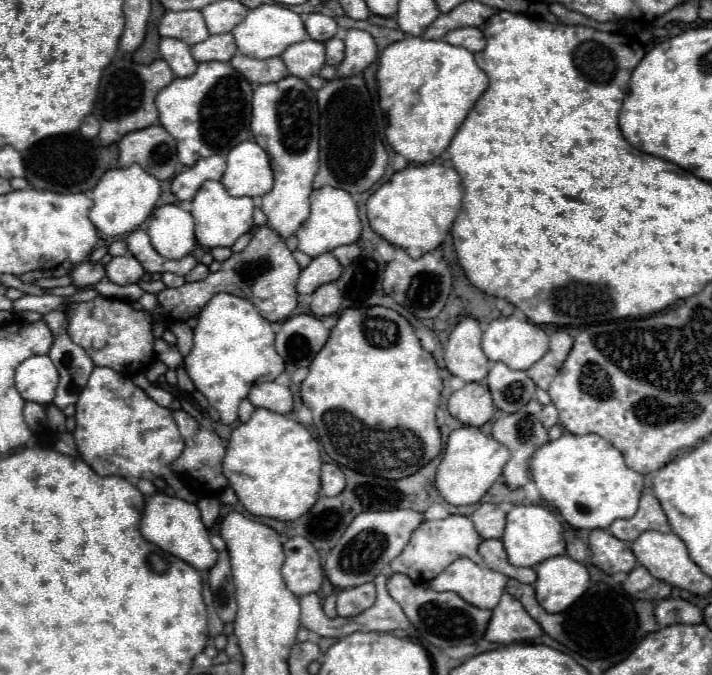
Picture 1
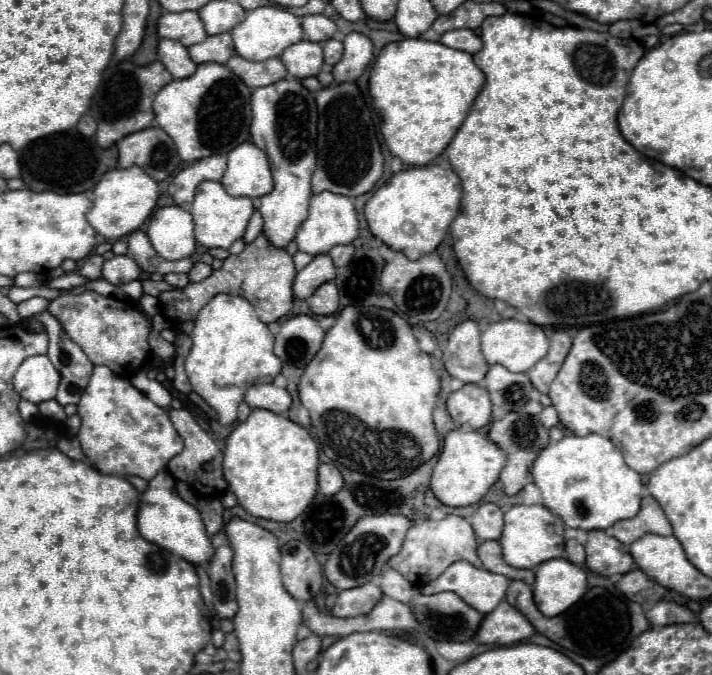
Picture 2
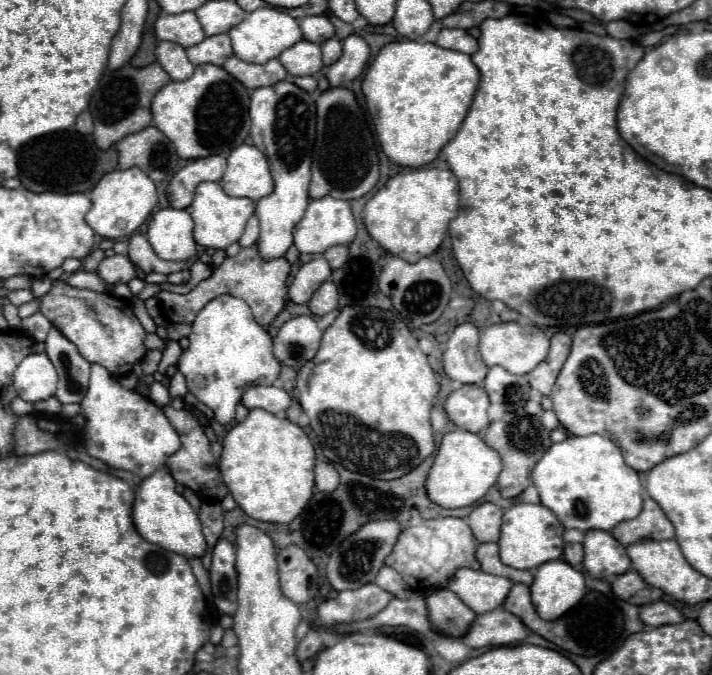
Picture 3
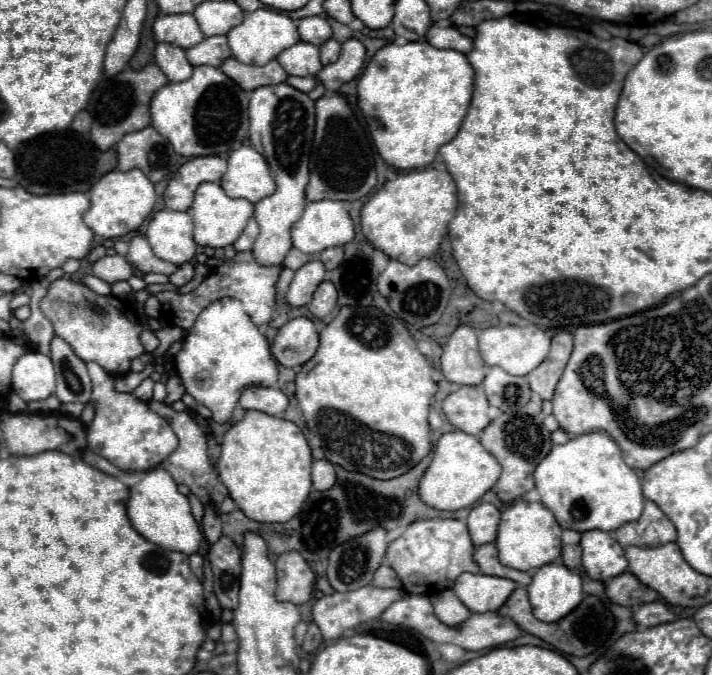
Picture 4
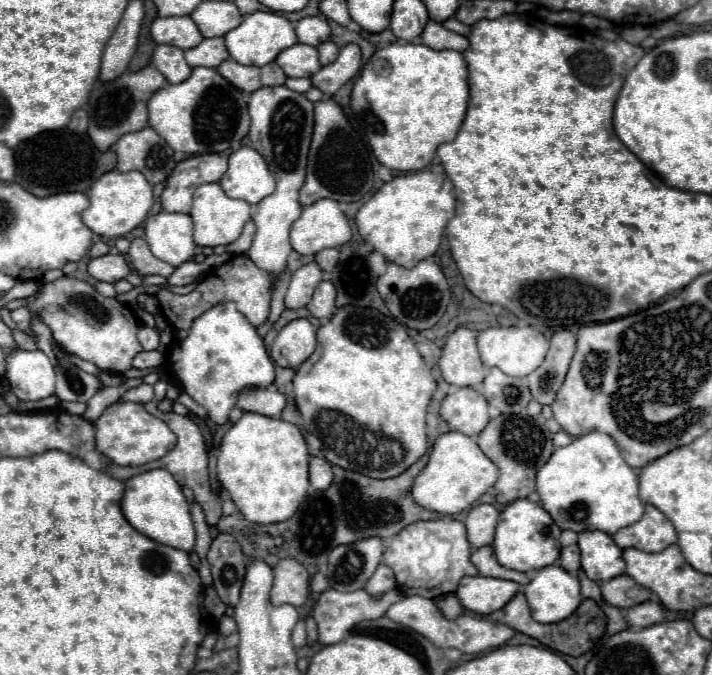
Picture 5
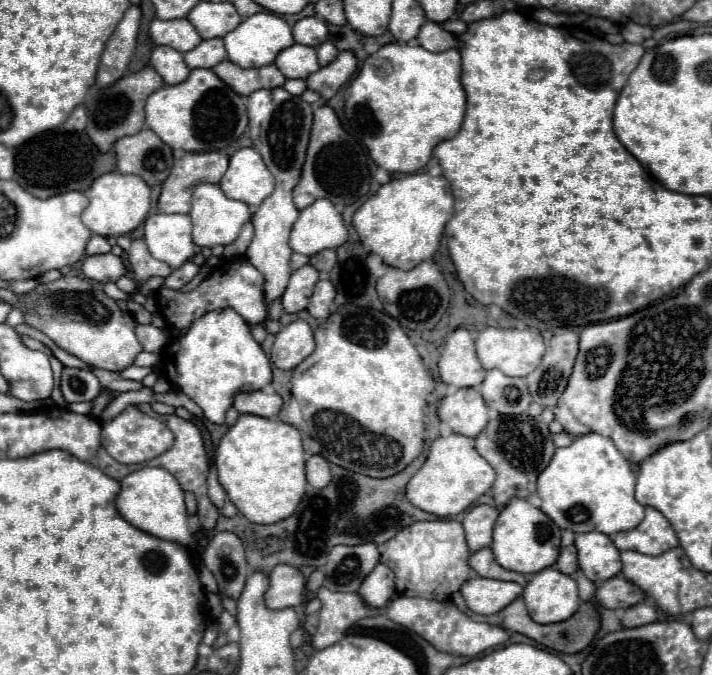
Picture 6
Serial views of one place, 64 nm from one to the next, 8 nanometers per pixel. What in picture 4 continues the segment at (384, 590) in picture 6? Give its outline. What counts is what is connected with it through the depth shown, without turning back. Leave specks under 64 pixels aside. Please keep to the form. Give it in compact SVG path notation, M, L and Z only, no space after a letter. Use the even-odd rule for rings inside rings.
M380 566L380 568L376 570L376 576L374 576L372 584L378 586L378 588L402 588L400 578L398 578L396 572L394 572L392 568L388 568L388 566Z

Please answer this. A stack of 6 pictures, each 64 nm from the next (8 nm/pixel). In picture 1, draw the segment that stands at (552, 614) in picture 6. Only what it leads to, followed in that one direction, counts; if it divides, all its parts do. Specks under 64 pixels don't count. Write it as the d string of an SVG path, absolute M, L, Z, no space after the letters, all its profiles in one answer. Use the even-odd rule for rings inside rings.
M554 556L536 566L536 598L546 612L564 612L590 586L590 574L584 564L570 556Z

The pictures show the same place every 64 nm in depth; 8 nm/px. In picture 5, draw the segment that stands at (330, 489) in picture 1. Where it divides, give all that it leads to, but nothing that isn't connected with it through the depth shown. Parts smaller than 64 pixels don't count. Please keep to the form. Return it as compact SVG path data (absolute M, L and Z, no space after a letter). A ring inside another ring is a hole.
M324 458L310 460L310 484L314 490L326 490L332 484L332 466Z

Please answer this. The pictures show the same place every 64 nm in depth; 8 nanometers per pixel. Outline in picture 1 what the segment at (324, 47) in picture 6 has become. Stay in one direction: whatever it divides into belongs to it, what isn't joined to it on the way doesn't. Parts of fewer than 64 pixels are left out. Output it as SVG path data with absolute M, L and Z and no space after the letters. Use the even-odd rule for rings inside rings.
M330 38L326 42L326 64L338 66L344 58L344 42L340 38Z

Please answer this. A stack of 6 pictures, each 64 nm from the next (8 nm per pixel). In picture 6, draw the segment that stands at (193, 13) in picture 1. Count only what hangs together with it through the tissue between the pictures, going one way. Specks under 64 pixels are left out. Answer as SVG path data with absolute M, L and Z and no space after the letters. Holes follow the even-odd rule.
M154 18L150 24L150 36L154 44L172 46L178 52L188 52L202 42L200 34L196 32L196 28L190 24L188 18L176 18L176 20Z

